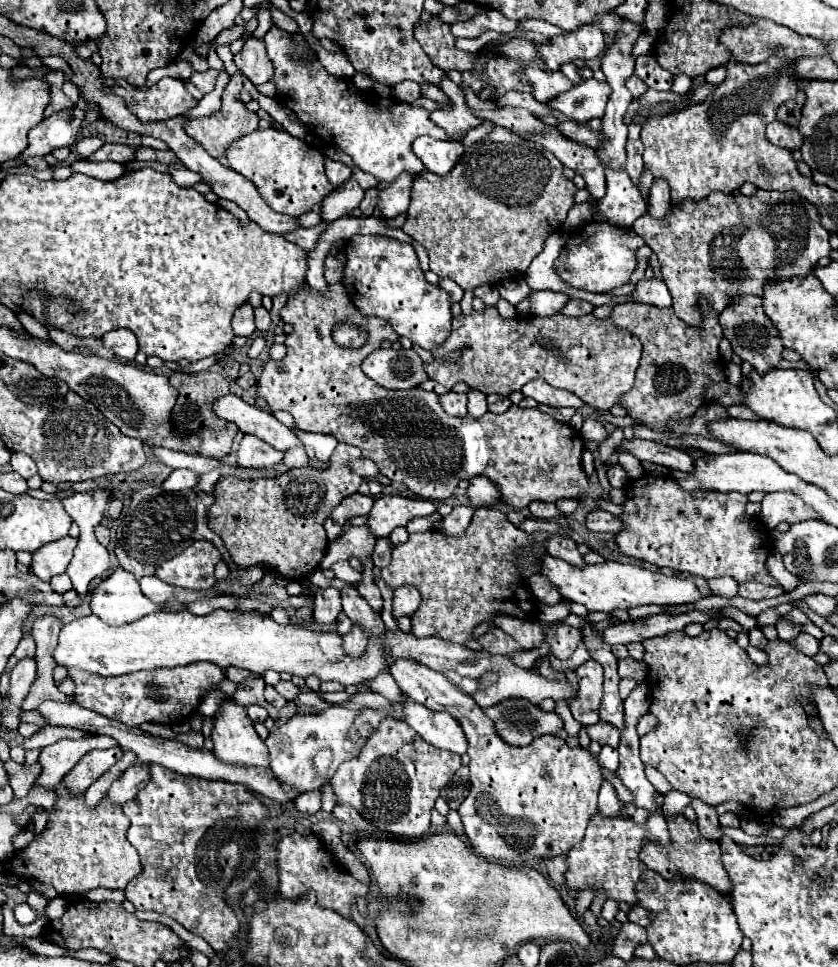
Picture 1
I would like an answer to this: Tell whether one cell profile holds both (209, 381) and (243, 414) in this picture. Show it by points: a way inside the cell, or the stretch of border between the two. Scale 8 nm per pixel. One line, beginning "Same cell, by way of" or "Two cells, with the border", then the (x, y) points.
Two cells, with the border (230, 394), (221, 397), (213, 405), (213, 411), (219, 417), (234, 423), (238, 429)

